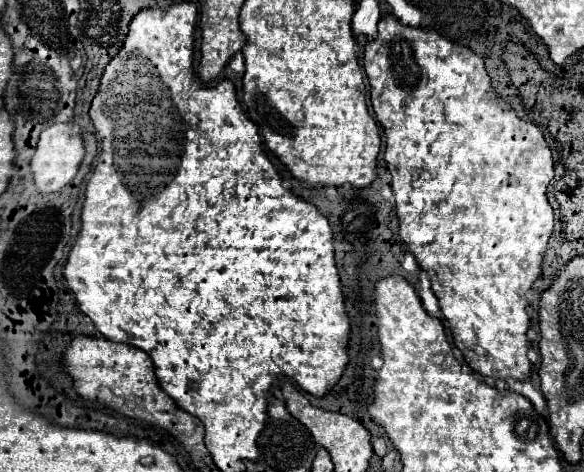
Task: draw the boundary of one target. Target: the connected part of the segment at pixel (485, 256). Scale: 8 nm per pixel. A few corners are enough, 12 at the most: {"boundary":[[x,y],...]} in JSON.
{"boundary":[[365,48],[399,240],[469,368],[527,380],[551,150],[483,56]]}

